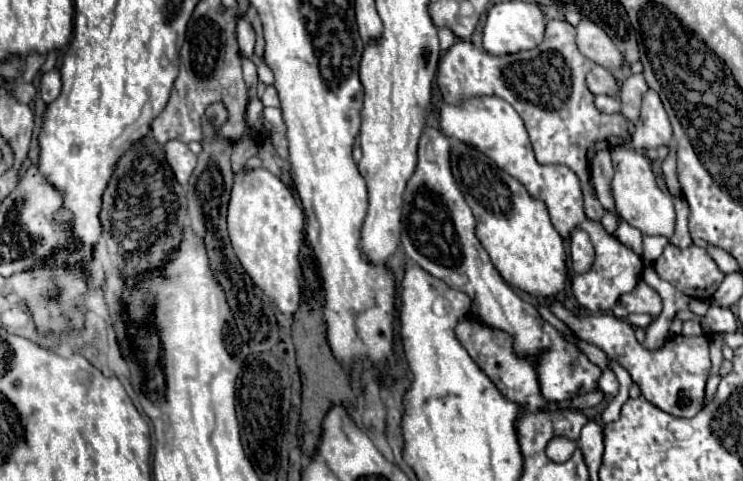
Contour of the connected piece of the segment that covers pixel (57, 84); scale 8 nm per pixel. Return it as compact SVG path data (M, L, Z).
M51 70L47 74L43 74L41 80L41 98L45 104L51 104L61 92L61 76L57 70Z

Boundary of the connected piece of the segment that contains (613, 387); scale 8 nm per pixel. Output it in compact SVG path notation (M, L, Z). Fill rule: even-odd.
M605 370L605 372L603 372L603 376L601 376L601 380L599 380L599 390L601 390L605 396L609 396L609 398L615 398L615 396L617 396L617 392L619 392L619 382L617 382L613 370Z

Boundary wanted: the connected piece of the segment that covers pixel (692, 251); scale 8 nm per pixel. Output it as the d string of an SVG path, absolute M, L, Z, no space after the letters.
M667 244L663 254L653 262L653 268L661 280L671 282L687 296L701 300L711 298L725 278L707 250L697 246L681 250L673 244Z

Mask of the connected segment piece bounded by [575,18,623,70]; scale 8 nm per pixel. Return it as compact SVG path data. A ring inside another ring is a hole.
M583 18L577 24L577 46L579 50L591 58L595 64L607 68L607 70L615 70L623 64L623 56L617 50L617 46L613 44L613 40L605 34L603 28L599 28L597 24L593 24L591 20Z

